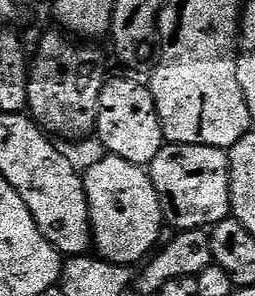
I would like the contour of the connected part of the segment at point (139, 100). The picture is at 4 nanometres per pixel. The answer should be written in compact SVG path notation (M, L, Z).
M129 76L106 79L99 94L99 114L97 115L96 139L101 139L104 151L110 156L118 156L132 164L148 166L153 163L155 154L165 147L167 141L159 114L155 110L153 94L144 83L132 80Z

